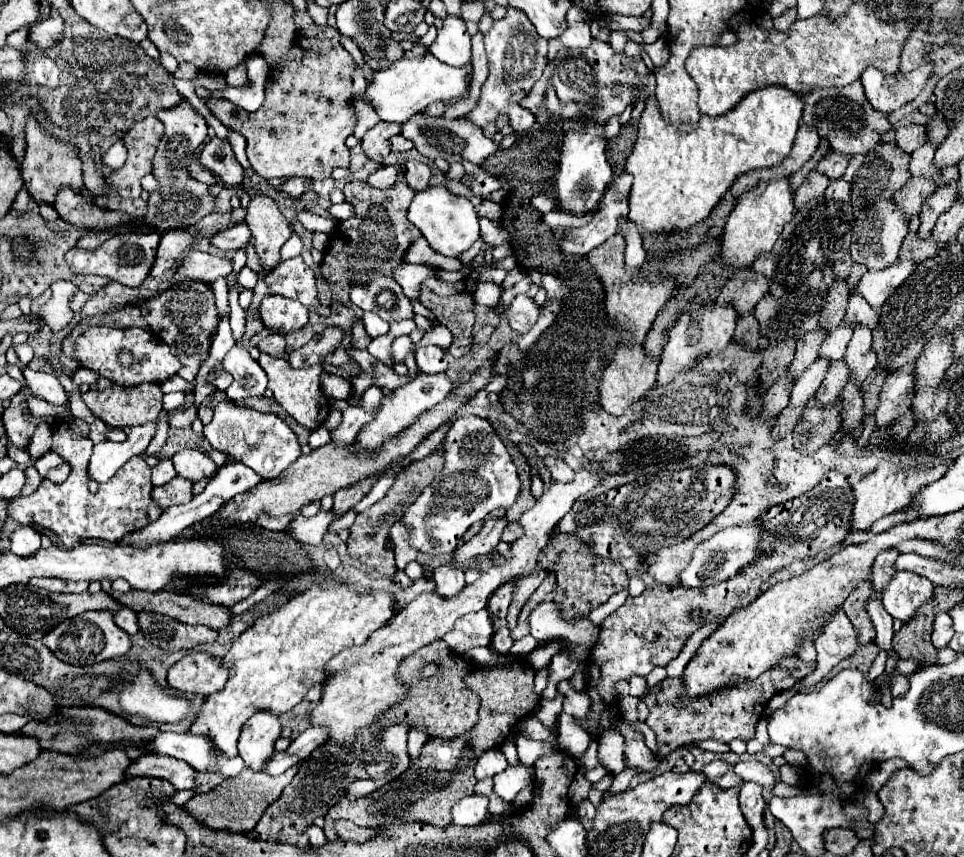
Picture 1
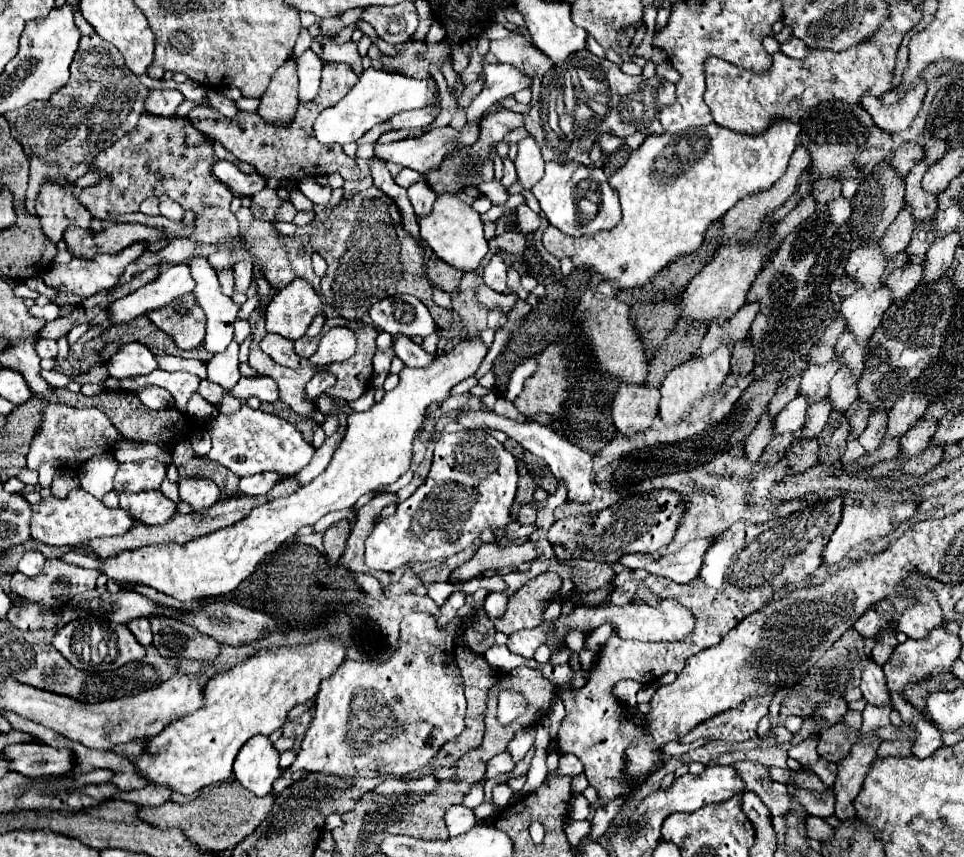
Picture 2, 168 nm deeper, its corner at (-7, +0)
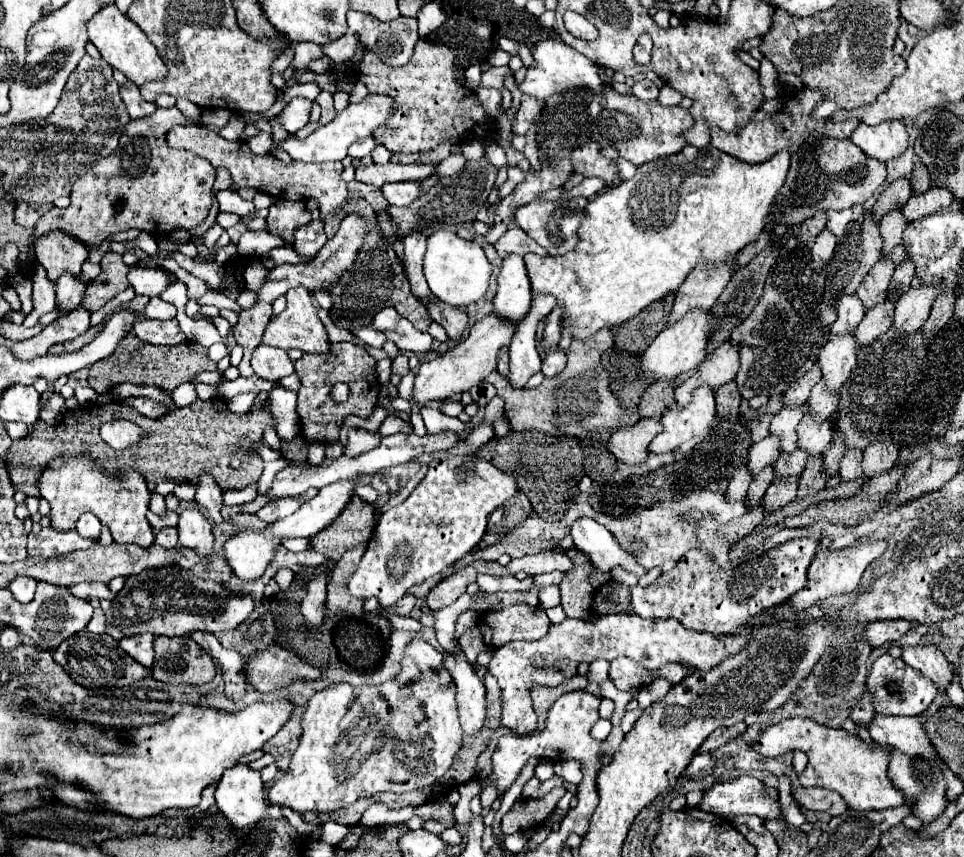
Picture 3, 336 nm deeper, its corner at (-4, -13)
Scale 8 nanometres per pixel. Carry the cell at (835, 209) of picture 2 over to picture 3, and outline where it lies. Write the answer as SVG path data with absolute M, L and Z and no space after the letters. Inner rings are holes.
M822 231L816 239L816 243L812 245L812 269L818 271L822 265L826 265L834 253L836 247L836 237L830 231Z

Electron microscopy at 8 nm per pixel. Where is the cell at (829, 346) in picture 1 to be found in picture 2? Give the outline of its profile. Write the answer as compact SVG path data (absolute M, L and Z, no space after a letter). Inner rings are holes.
M837 358L829 360L827 364L813 364L813 366L809 366L803 372L799 394L805 394L809 398L809 402L823 400L829 394L829 382L831 382L831 378L835 376L837 370L839 370Z

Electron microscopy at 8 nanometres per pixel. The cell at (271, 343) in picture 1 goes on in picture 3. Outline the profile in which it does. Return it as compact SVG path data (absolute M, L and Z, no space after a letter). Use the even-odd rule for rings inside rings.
M258 345L252 353L252 369L262 379L280 381L282 377L294 373L294 363L290 361L286 351L268 345Z

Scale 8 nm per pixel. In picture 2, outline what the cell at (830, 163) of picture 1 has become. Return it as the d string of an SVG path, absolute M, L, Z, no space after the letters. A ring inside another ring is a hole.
M821 178L813 184L813 196L819 206L825 206L827 202L841 196L841 180L839 178Z

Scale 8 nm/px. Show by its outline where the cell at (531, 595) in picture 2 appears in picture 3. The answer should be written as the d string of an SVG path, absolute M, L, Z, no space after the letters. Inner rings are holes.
M518 603L500 611L486 611L478 619L478 627L484 643L494 649L510 641L536 641L548 633L550 621L542 607Z

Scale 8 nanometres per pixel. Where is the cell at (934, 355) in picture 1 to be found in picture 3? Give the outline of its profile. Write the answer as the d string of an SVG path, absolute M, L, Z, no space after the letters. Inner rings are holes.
M872 443L870 447L864 449L862 457L862 473L872 479L876 475L882 475L888 471L898 457L896 445L886 445L886 443Z

